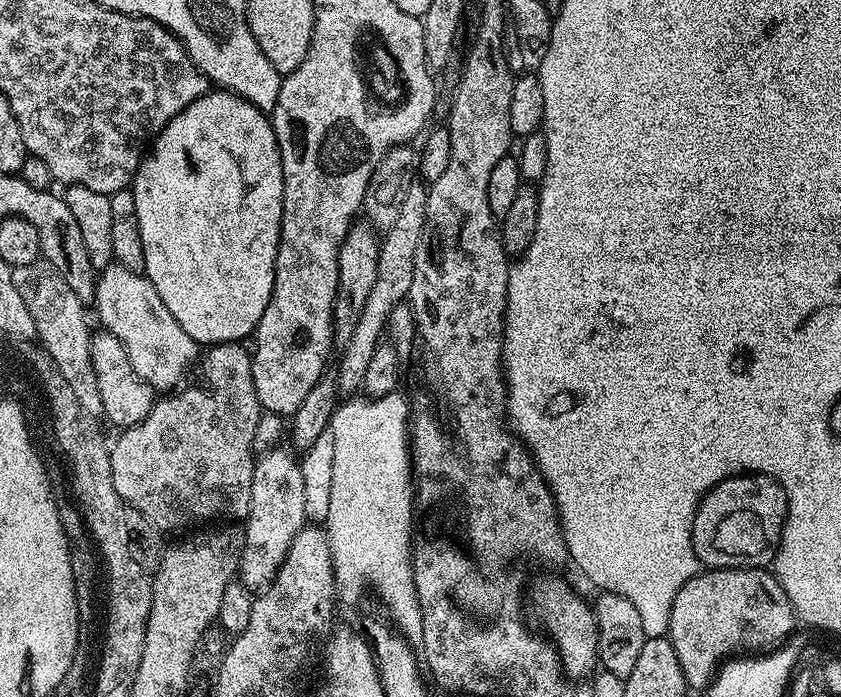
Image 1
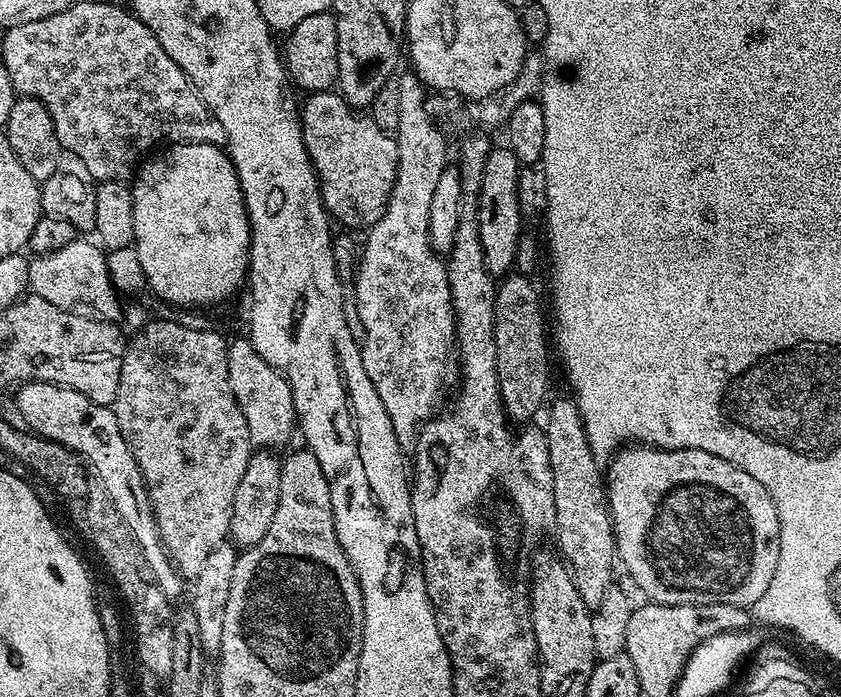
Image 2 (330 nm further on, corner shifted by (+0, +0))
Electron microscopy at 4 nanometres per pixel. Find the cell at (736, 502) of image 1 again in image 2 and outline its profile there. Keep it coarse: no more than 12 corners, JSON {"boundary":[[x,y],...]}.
{"boundary":[[706,450],[611,457],[619,563],[653,604],[751,609],[780,519]]}

